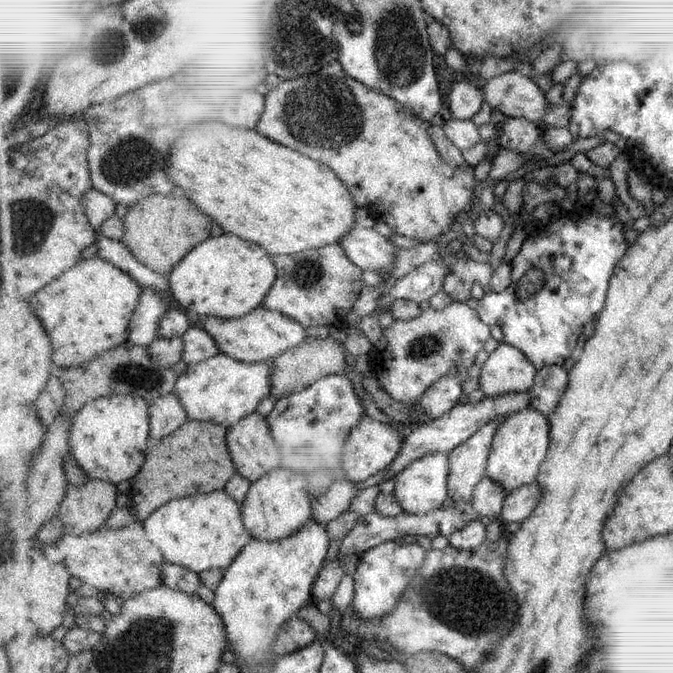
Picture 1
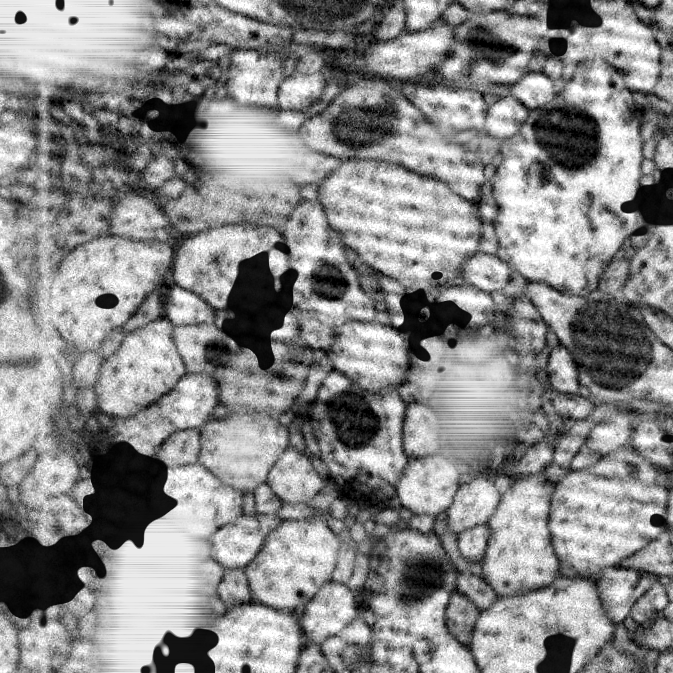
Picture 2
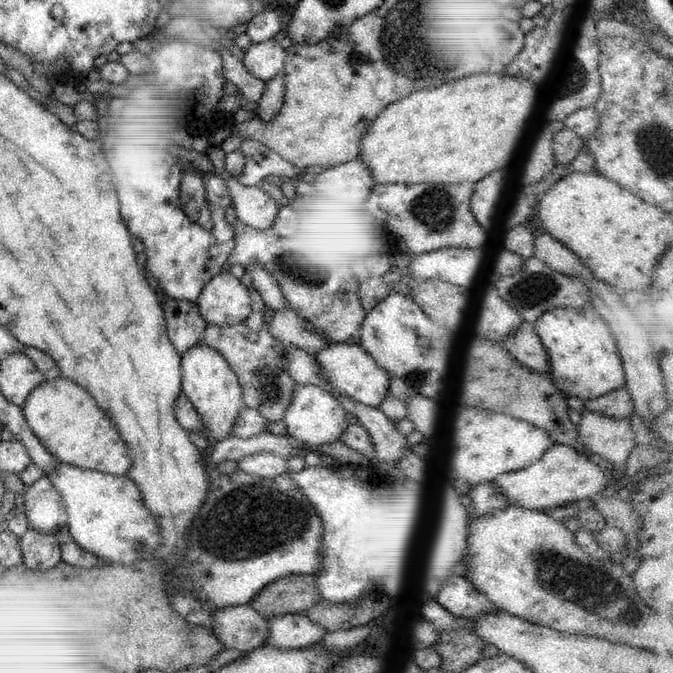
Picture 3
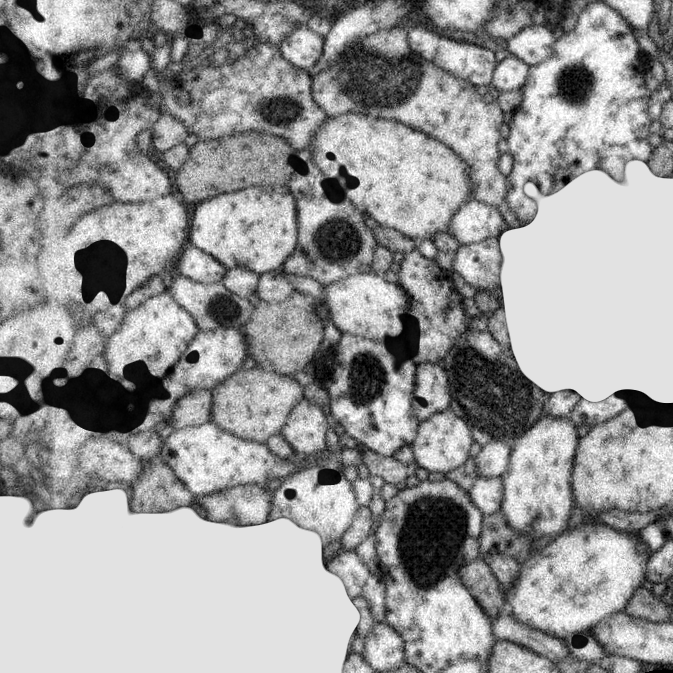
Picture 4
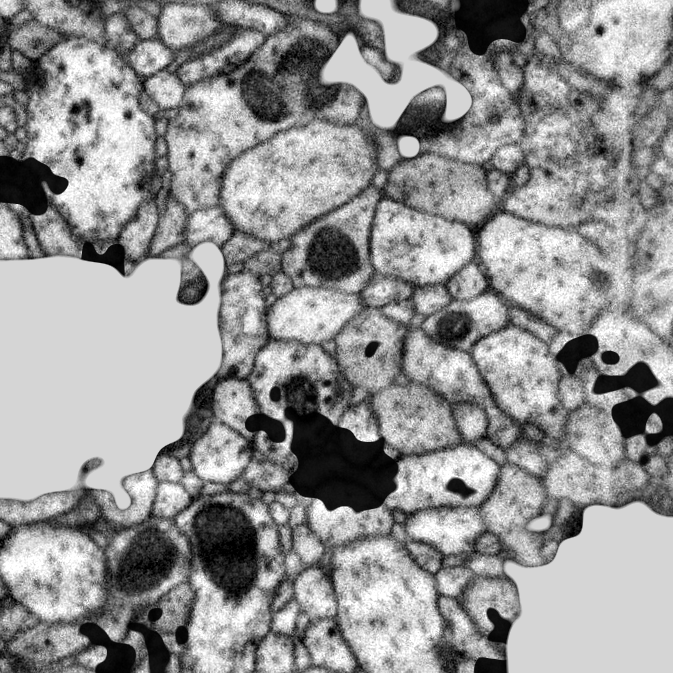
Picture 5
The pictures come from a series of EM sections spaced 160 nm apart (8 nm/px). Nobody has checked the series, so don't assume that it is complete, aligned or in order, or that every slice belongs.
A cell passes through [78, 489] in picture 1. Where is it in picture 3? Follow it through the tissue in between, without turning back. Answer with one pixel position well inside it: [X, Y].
[603, 436]

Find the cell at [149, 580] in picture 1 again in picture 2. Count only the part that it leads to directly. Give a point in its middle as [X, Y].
[233, 547]

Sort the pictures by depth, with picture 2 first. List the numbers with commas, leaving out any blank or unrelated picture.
2, 4, 5, 3, 1

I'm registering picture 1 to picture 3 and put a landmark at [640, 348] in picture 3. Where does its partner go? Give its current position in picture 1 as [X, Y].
[58, 430]

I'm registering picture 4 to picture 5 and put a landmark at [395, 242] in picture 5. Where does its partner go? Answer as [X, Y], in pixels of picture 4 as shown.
[276, 221]

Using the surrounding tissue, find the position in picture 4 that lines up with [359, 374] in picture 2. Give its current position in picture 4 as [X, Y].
[369, 336]

